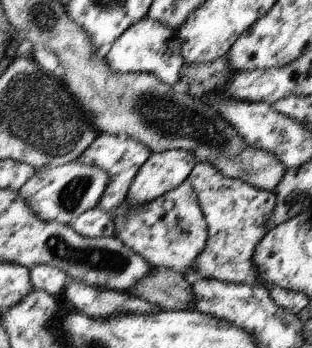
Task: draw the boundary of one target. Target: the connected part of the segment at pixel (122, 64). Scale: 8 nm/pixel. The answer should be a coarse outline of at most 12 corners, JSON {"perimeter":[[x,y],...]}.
{"perimeter":[[144,17],[104,58],[121,73],[176,84],[185,63],[176,31]]}

